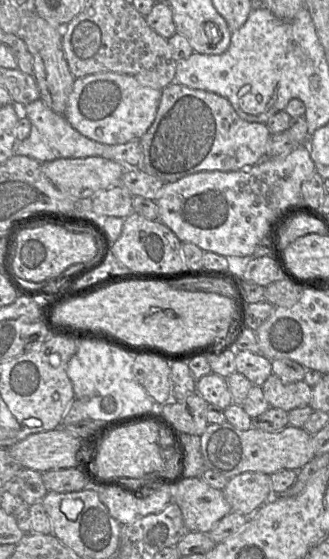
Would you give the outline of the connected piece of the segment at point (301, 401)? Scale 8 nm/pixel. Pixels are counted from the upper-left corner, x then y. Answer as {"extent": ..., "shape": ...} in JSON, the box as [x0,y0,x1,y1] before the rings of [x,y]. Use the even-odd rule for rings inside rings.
{"extent":[261,373,312,412],"shape":[[[272,373],[261,387],[270,407],[286,412],[308,406],[311,400],[312,387],[303,380],[286,382]]]}

